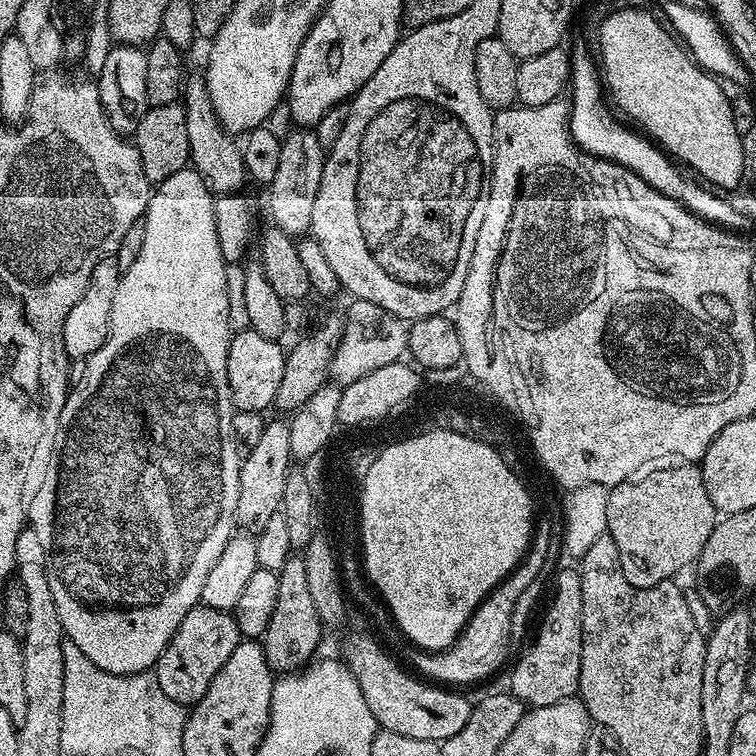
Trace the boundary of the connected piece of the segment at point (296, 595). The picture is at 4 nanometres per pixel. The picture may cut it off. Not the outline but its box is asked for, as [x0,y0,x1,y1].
[262,557,324,674]

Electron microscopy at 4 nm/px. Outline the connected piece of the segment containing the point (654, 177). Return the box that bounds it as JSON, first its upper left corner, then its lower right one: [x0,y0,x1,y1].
[570,50,750,234]

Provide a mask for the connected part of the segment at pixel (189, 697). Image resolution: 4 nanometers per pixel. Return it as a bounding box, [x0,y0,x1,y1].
[154,604,242,706]

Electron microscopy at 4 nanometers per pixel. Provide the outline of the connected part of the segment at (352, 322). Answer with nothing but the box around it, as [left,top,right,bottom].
[330,299,408,386]

